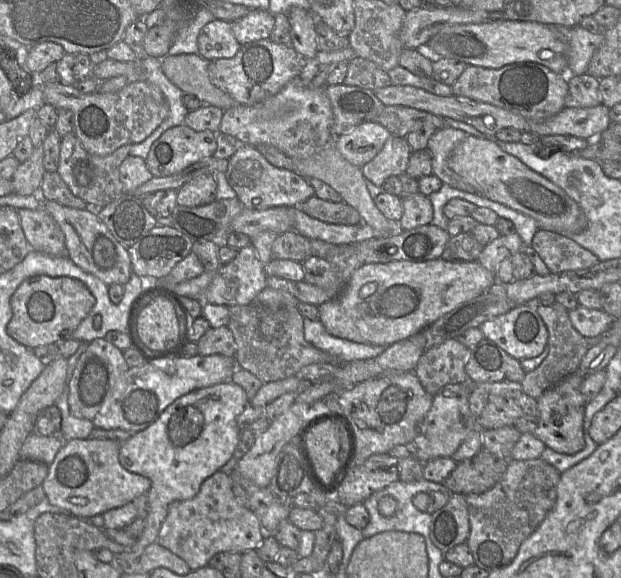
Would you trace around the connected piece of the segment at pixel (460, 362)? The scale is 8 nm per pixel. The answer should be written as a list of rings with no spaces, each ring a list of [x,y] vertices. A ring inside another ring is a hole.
[[[457,339],[447,340],[425,350],[414,373],[425,391],[434,396],[448,384],[470,381],[465,371],[469,353]]]

